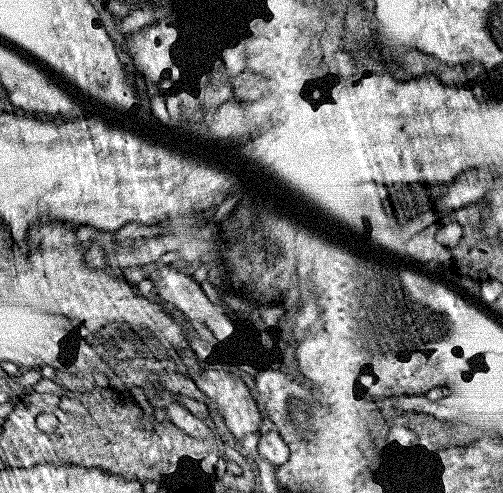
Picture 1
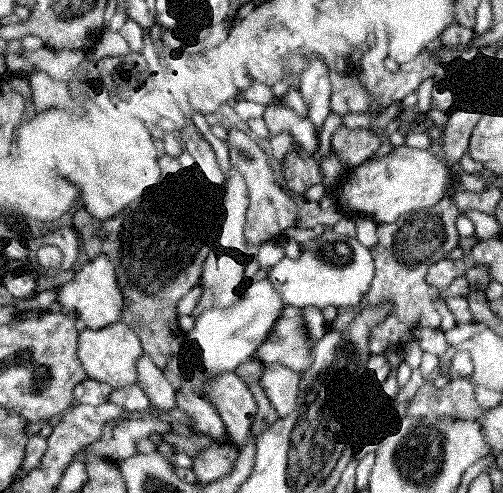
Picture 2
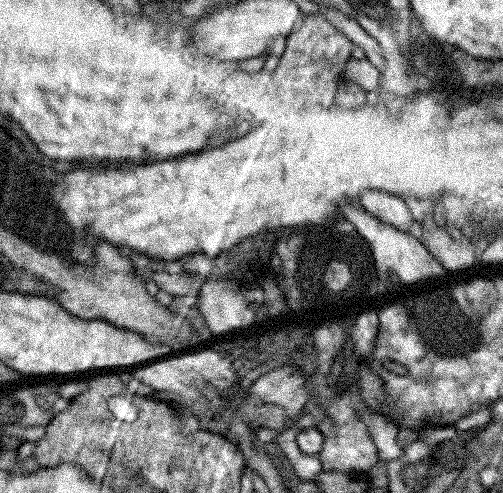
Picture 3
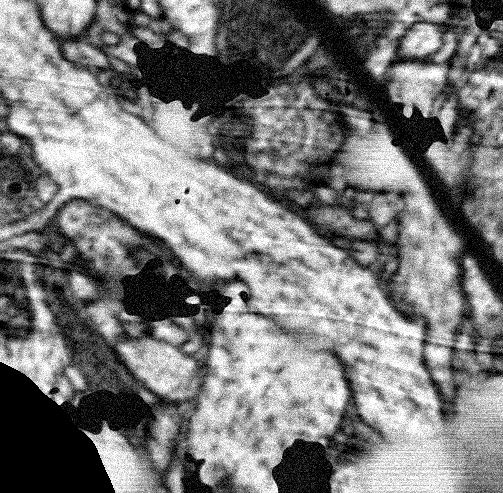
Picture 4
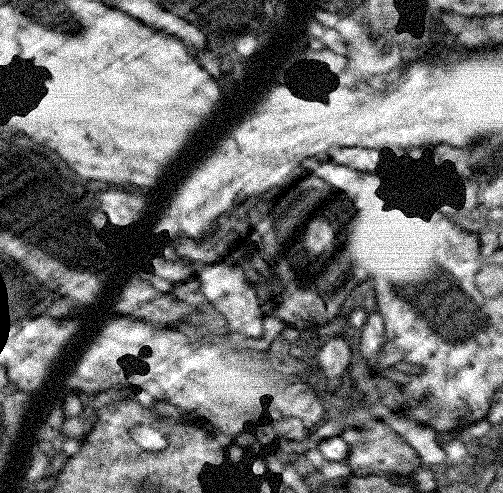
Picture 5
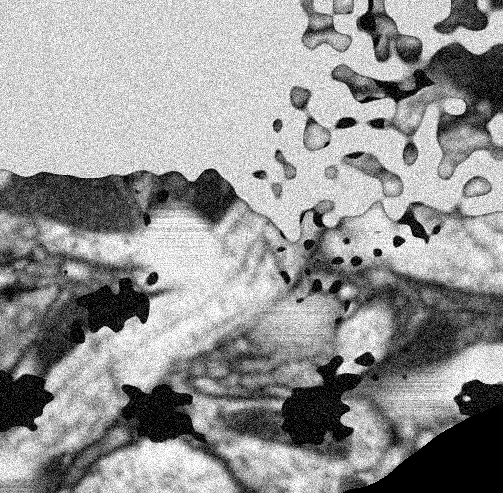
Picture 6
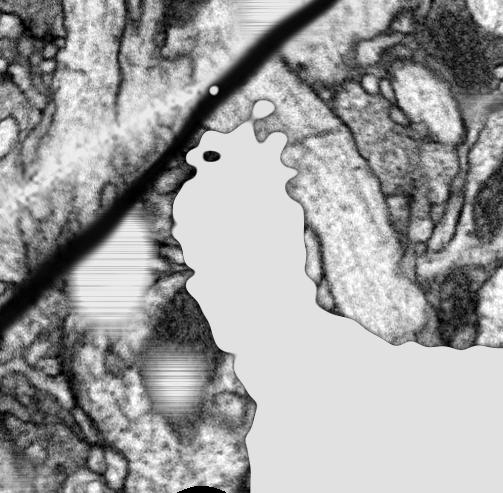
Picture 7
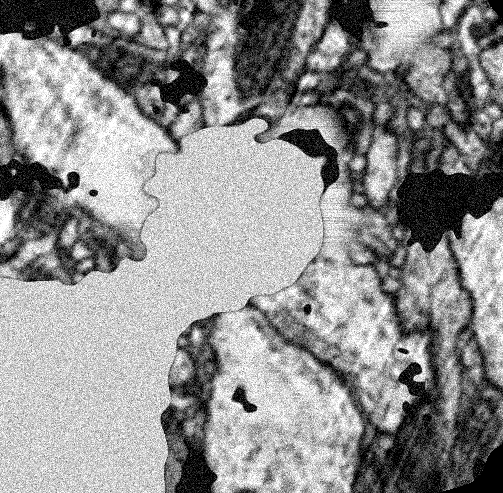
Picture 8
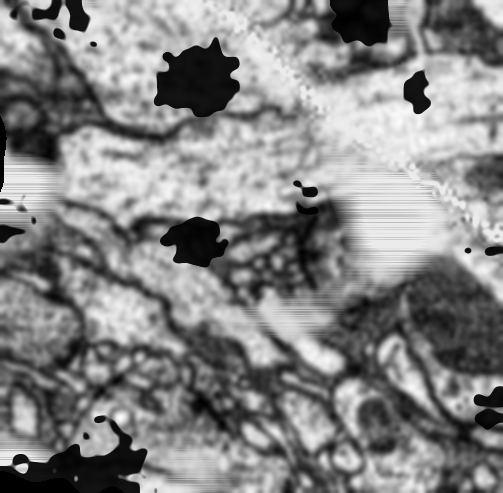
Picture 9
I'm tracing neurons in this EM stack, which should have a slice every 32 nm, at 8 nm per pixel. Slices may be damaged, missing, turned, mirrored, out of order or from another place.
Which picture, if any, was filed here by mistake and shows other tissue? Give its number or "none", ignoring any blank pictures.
2

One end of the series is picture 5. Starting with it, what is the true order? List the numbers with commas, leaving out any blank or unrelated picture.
5, 3, 7, 6, 8, 1, 9, 4

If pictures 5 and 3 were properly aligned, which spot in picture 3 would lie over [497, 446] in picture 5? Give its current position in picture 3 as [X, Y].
[462, 453]

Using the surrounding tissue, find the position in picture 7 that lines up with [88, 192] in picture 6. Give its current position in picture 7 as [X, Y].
[188, 315]

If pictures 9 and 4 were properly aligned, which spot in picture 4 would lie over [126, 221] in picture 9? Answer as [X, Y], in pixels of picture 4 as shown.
[416, 338]

